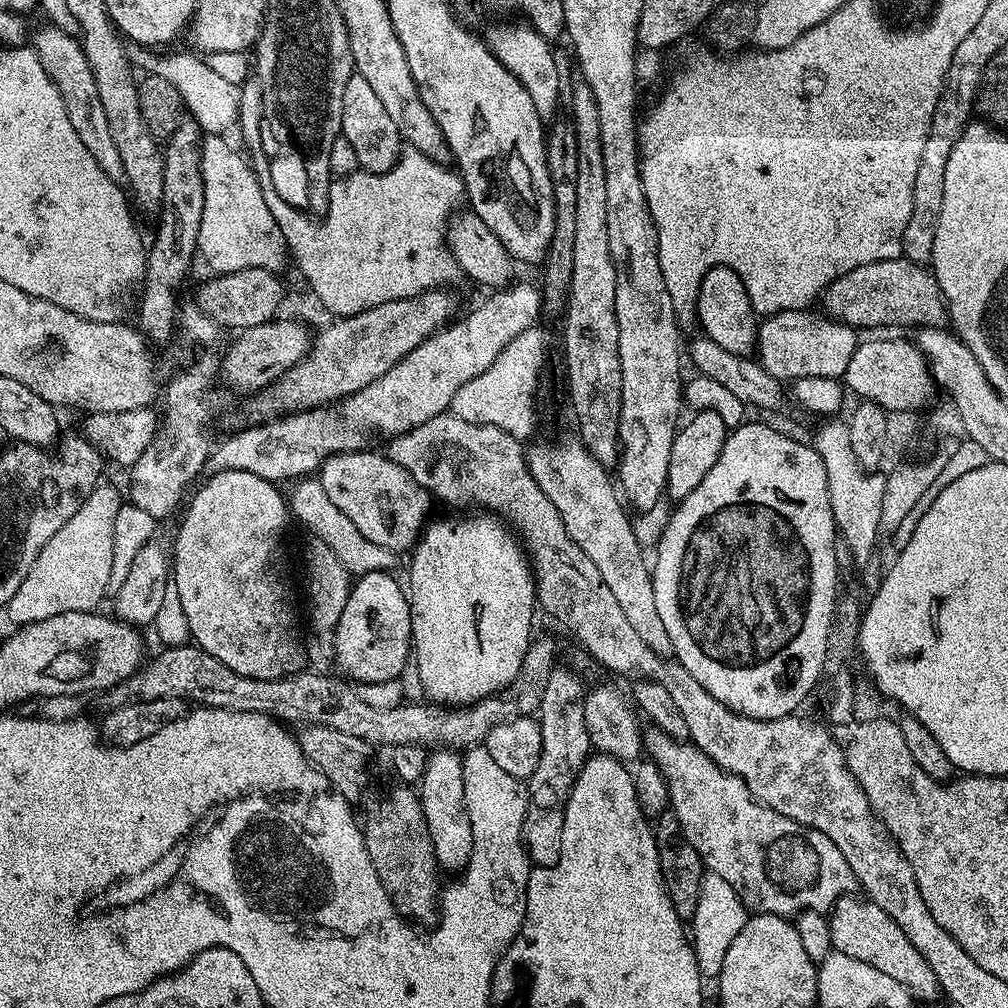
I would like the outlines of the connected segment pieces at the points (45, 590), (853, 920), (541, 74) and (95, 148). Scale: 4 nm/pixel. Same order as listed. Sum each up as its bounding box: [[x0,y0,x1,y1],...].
[[6,482,119,625],[827,894,938,1001],[486,24,560,118],[30,27,123,178]]

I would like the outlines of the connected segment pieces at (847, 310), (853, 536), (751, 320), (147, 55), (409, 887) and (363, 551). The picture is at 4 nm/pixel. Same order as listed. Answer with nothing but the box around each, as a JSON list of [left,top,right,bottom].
[[822,258,946,330],[814,418,885,566],[696,266,758,356],[122,40,241,135],[362,783,438,925],[289,476,399,576]]

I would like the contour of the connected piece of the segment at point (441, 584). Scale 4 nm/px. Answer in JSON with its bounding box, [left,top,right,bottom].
[408,514,537,706]

